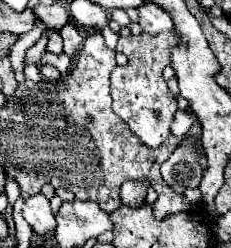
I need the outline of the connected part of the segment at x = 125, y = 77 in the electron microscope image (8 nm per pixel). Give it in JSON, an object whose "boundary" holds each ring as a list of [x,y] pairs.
{"boundary":[[[172,31],[168,33],[140,33],[130,37],[118,39],[118,49],[128,57],[126,67],[118,67],[112,71],[112,99],[114,99],[114,113],[120,115],[130,131],[148,147],[162,145],[170,135],[170,125],[174,119],[174,113],[178,109],[176,99],[172,97],[166,79],[162,77],[162,69],[170,65],[170,51],[172,45],[176,45],[176,37],[172,37]]]}

